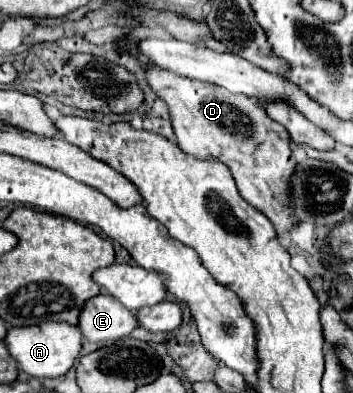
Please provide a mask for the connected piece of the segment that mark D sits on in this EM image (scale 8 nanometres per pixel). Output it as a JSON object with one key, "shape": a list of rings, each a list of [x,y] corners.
{"shape":[[[120,36],[116,46],[142,62],[148,86],[168,106],[178,146],[186,154],[194,154],[198,158],[214,156],[226,162],[240,196],[258,208],[274,224],[276,232],[290,230],[294,226],[294,216],[290,216],[290,208],[286,206],[286,196],[282,196],[282,192],[286,192],[286,176],[294,170],[296,160],[290,152],[290,136],[286,128],[266,114],[264,104],[248,96],[234,96],[216,84],[162,70],[156,64],[150,64],[150,60],[140,54],[138,42],[132,42],[128,36]]]}

